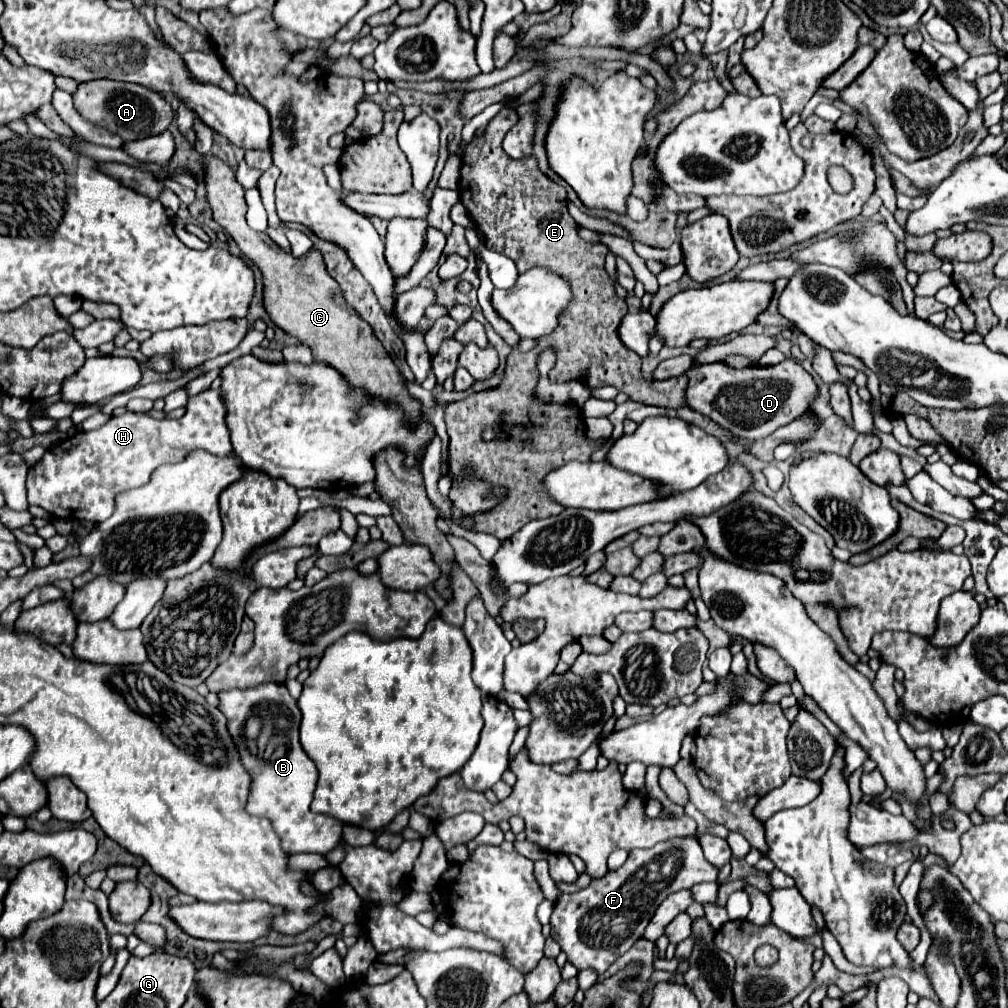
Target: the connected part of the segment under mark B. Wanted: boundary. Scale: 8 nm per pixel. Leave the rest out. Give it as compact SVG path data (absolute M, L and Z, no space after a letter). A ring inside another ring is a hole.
M262 684L260 688L222 692L220 710L228 718L228 730L240 748L238 752L242 764L248 768L248 772L252 772L252 792L246 812L270 818L276 834L282 838L282 848L288 854L328 854L342 840L342 824L332 818L324 820L324 816L310 812L316 786L316 766L300 748L298 728L302 714L288 688L284 684ZM252 716L262 718L262 730L258 736L262 736L264 744L254 744L248 740L248 736L244 736L246 722Z

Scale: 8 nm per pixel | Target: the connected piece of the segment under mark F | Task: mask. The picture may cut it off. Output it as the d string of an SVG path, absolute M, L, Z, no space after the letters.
M696 836L684 840L668 840L664 844L656 844L648 850L632 850L626 864L618 870L610 870L604 878L592 880L590 886L574 892L574 894L560 894L554 904L554 912L550 916L550 936L560 944L562 952L566 952L568 962L574 964L578 970L594 970L602 976L608 966L622 956L626 950L634 946L636 940L642 938L644 928L648 926L652 912L672 894L684 888L692 888L700 882L716 882L718 870L704 860L704 852L700 852L700 844Z

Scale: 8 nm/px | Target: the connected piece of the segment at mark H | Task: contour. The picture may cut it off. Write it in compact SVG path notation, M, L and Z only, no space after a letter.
M220 388L190 396L186 408L188 408L186 414L178 420L168 420L168 418L156 420L146 412L126 412L122 416L112 416L98 430L78 432L76 436L62 440L54 448L46 450L46 454L34 466L30 466L28 480L26 480L28 504L42 506L56 518L76 518L76 520L88 520L98 524L112 516L116 508L114 500L120 492L144 486L160 464L176 464L196 448L202 448L202 450L208 450L210 454L220 454L220 456L226 456L228 452L232 452L230 430L224 422L226 406L224 406Z

